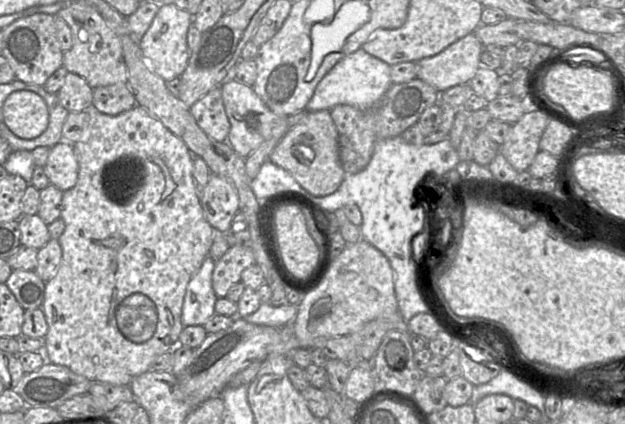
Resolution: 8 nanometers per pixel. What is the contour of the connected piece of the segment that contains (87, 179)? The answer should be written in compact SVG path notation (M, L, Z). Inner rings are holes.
M135 105L118 115L107 115L90 109L89 125L85 135L74 143L79 164L78 180L74 187L63 192L61 218L65 230L59 238L62 260L55 275L45 284L45 298L42 304L48 331L43 339L43 353L47 362L68 367L74 373L91 382L105 382L112 385L128 385L136 376L149 370L155 359L179 344L183 330L182 307L187 285L209 256L215 230L208 223L199 199L193 176L195 156L184 141L173 134L145 108Z

